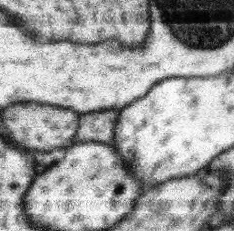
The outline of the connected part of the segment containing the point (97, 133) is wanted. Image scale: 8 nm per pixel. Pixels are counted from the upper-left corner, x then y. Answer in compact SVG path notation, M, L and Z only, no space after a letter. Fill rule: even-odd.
M119 109L88 112L79 118L75 142L113 142L118 124Z

